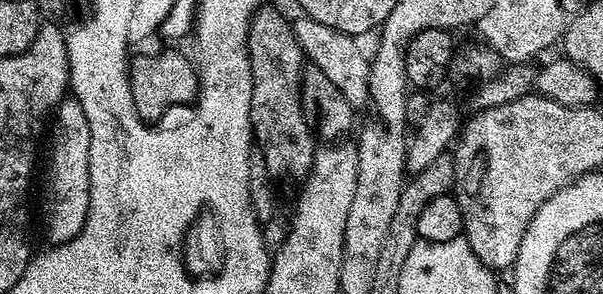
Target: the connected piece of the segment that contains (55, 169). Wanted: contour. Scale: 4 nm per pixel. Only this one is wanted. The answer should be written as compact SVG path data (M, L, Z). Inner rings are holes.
M65 97L64 101L56 107L54 117L50 122L50 134L52 130L52 155L48 158L48 175L44 178L44 190L48 195L44 198L44 214L48 217L48 242L55 244L57 242L69 242L74 236L78 236L78 232L82 232L82 228L88 219L88 209L90 208L90 124L86 124L86 112L82 112L82 104L78 104L78 100L74 97Z

